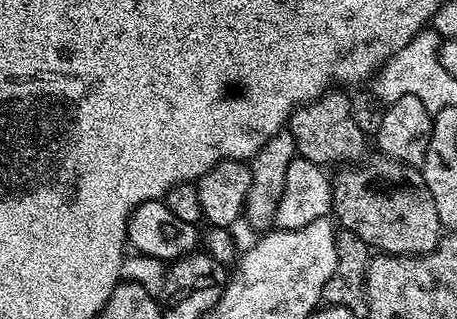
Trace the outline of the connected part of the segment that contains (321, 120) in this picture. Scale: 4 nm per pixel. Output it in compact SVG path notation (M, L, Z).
M328 91L324 96L311 101L310 104L294 110L287 129L294 138L297 155L323 166L358 159L361 161L365 157L367 137L352 118L351 97L342 92L345 91Z

